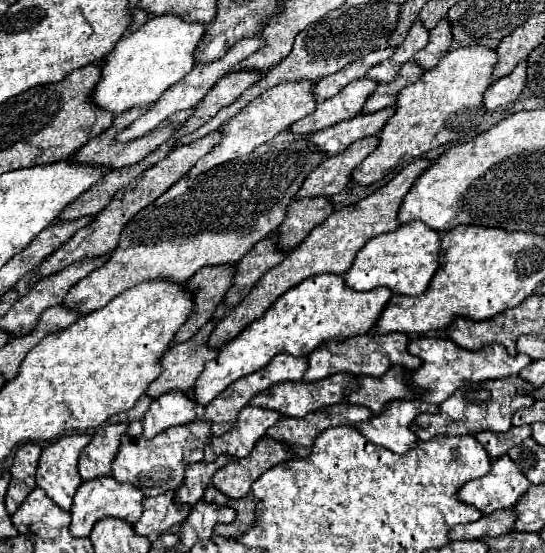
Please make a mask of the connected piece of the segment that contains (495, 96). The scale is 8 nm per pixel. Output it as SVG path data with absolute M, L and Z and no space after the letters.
M522 61L510 75L498 79L484 95L484 107L486 109L498 109L504 107L508 103L514 103L518 99L518 95L524 89L526 83L526 69L528 69L528 61Z

